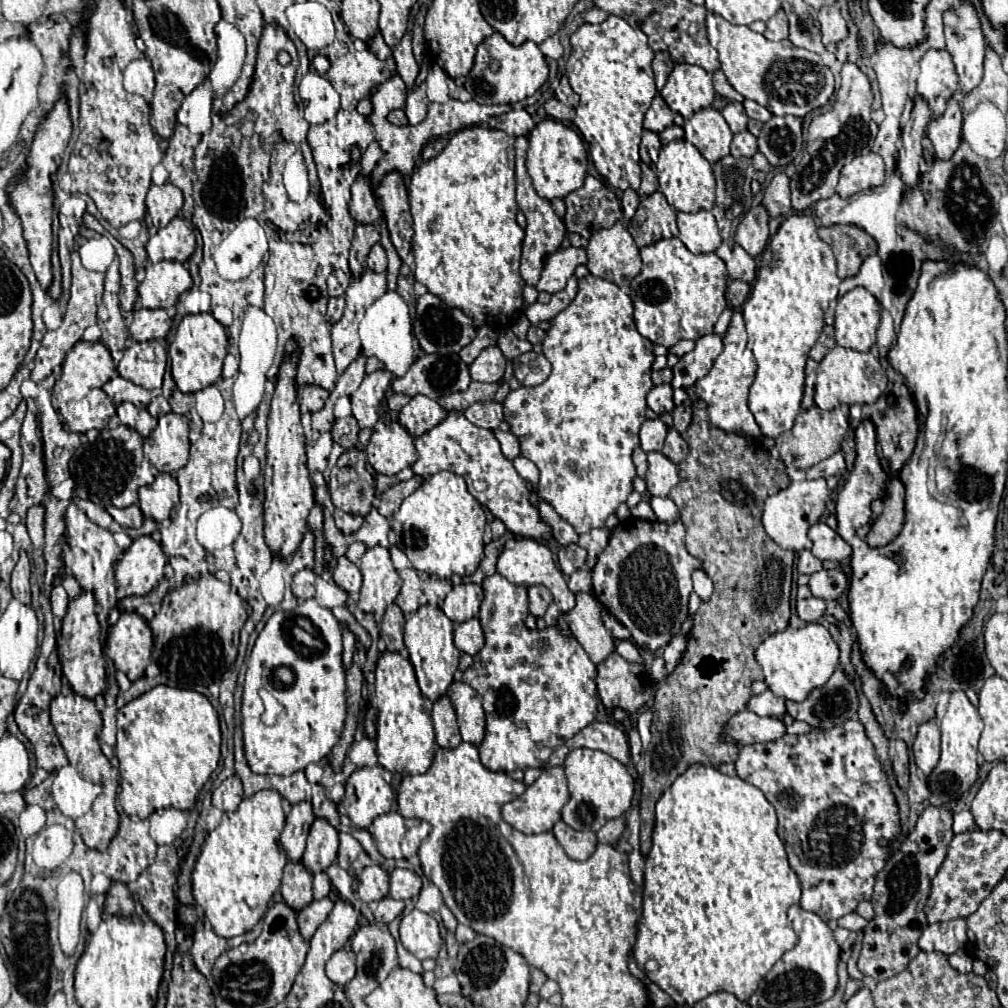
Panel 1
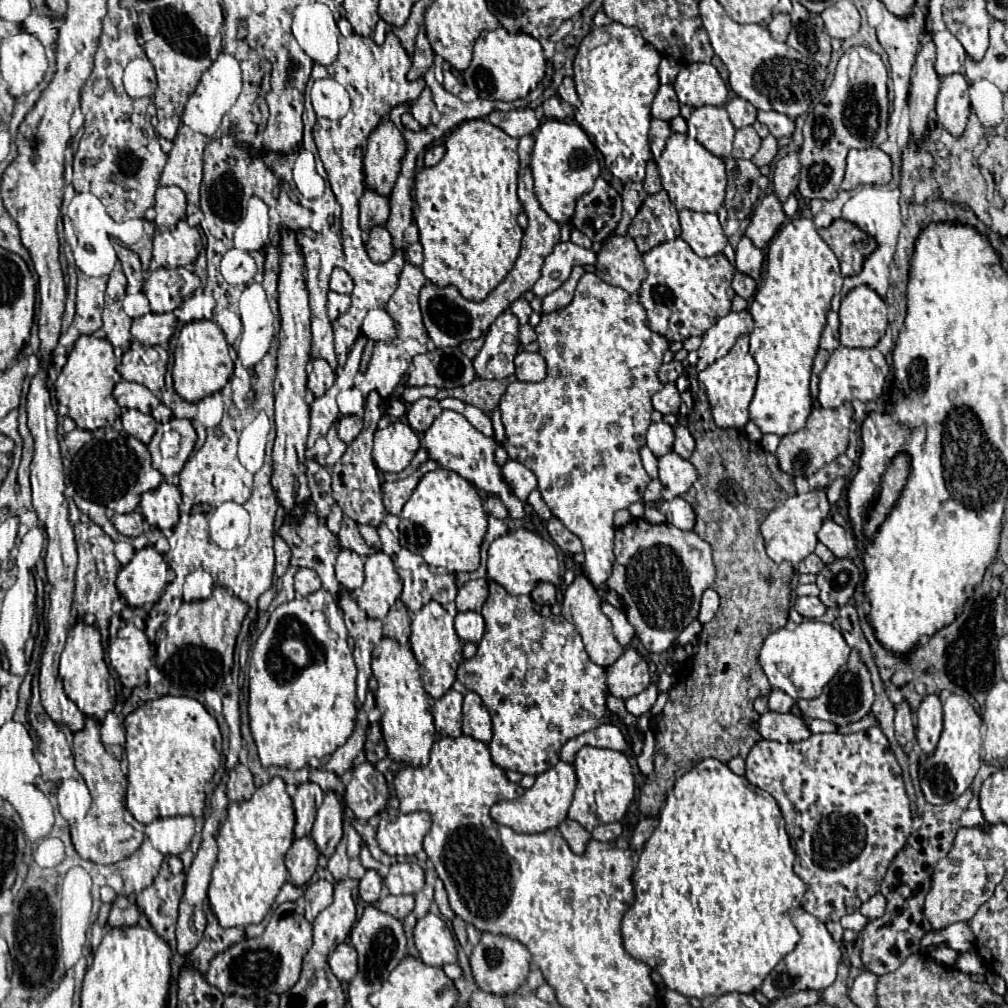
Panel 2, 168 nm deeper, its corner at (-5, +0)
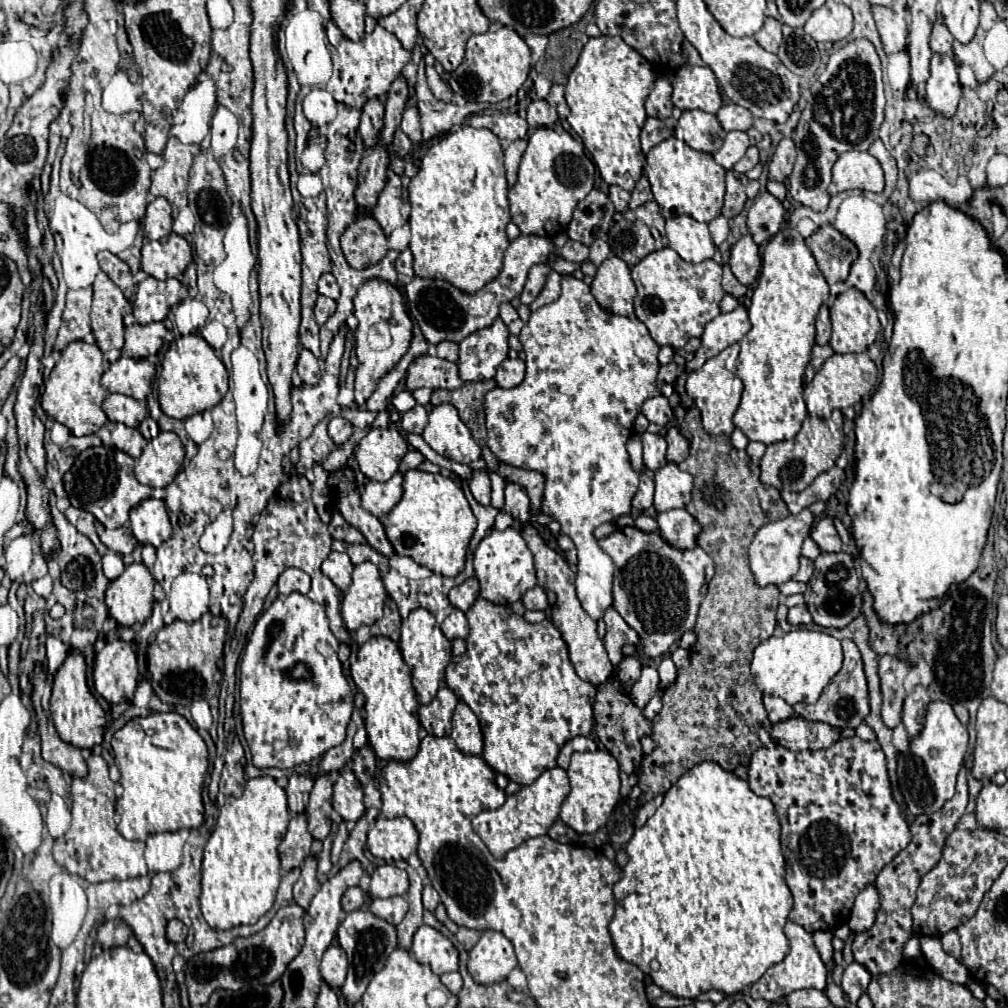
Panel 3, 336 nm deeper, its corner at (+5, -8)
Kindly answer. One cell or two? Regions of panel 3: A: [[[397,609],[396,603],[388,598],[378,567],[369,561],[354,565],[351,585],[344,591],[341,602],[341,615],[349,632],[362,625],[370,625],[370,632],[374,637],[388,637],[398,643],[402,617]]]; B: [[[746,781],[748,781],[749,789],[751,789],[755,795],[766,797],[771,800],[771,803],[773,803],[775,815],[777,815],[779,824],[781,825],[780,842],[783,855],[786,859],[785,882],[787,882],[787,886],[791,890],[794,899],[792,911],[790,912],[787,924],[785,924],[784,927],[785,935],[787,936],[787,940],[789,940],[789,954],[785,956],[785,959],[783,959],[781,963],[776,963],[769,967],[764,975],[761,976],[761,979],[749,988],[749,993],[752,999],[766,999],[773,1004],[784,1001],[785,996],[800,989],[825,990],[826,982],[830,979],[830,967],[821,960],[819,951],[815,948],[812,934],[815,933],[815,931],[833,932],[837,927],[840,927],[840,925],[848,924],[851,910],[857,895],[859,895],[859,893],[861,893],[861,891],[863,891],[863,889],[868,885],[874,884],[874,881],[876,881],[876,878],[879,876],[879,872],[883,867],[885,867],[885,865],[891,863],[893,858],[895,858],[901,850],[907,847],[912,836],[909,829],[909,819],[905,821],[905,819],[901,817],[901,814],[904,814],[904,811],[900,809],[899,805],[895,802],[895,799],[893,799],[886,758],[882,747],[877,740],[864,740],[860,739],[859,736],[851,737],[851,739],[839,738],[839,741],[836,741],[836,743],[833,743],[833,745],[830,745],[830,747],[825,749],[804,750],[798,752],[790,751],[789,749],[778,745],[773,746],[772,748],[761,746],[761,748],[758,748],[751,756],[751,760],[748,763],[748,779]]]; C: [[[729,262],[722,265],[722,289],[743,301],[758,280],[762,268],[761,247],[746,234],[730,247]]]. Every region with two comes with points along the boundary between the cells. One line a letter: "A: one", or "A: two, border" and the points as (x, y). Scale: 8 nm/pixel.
A: two, border (388, 598), (384, 602), (382, 616), (370, 626)
B: two, border (788, 920), (800, 924), (812, 933)
C: two, border (728, 263), (732, 274), (742, 284), (750, 287)

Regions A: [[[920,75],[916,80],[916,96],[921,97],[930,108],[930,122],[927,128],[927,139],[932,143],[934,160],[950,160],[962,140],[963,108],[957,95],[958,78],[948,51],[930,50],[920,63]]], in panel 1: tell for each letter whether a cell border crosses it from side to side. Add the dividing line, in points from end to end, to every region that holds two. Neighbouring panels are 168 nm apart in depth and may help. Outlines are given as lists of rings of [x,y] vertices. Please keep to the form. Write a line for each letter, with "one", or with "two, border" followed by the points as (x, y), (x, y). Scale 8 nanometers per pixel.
A: two, border (956, 97), (954, 96), (946, 104), (945, 110), (937, 118), (930, 121)

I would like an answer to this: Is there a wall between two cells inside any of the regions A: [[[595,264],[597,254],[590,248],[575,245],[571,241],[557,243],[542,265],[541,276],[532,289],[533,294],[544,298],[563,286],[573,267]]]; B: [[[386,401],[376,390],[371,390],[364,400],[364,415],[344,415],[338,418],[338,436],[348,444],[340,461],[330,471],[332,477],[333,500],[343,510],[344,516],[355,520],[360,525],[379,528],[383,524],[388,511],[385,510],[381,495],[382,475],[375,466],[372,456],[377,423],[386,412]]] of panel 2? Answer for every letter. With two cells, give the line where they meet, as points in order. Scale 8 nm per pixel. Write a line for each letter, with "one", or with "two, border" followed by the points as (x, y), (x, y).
A: one
B: two, border (362, 416), (362, 428), (348, 444)

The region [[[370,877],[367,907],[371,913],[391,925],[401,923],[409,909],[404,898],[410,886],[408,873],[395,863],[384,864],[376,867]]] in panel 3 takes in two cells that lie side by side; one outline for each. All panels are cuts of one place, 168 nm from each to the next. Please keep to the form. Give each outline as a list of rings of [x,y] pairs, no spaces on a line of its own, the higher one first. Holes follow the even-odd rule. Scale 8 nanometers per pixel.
[[[395,863],[376,867],[370,877],[369,899],[405,896],[409,890],[408,873],[404,869],[398,868]]]
[[[404,896],[389,897],[389,899],[372,898],[369,899],[367,907],[373,915],[391,925],[401,923],[409,909]]]

